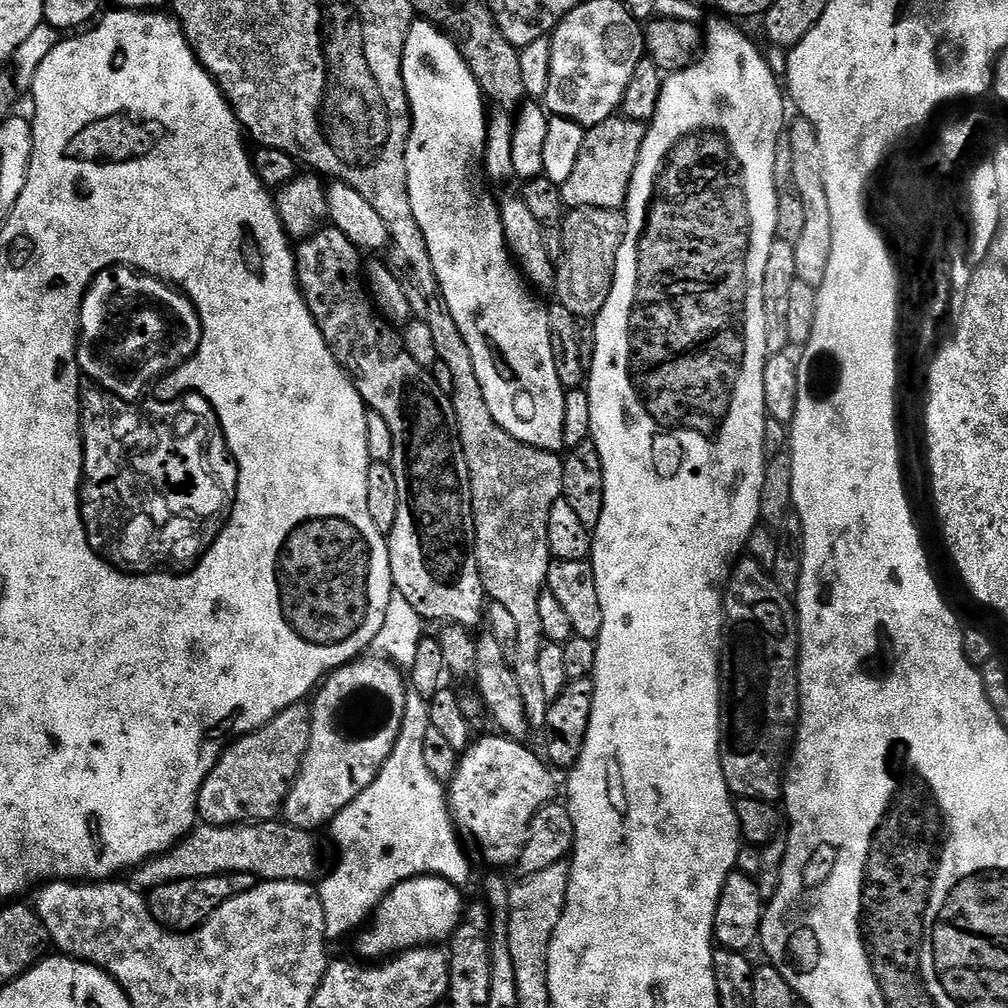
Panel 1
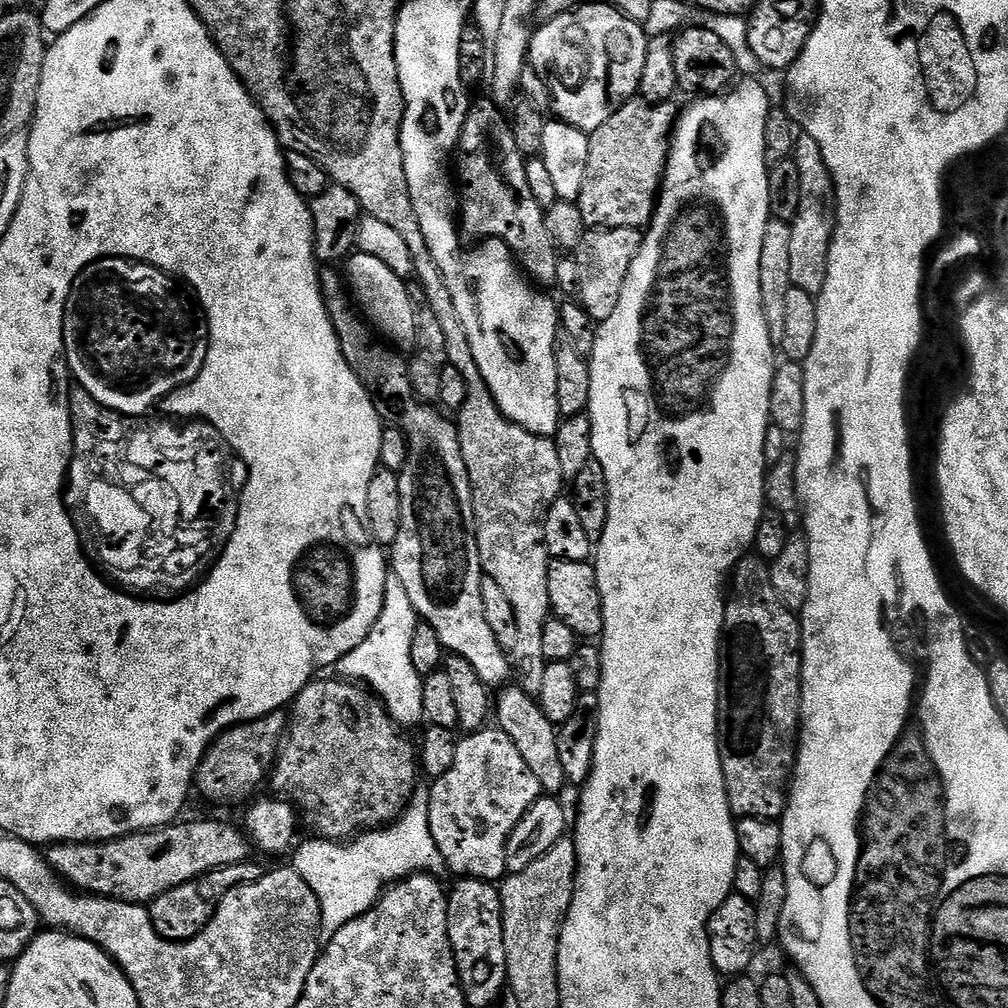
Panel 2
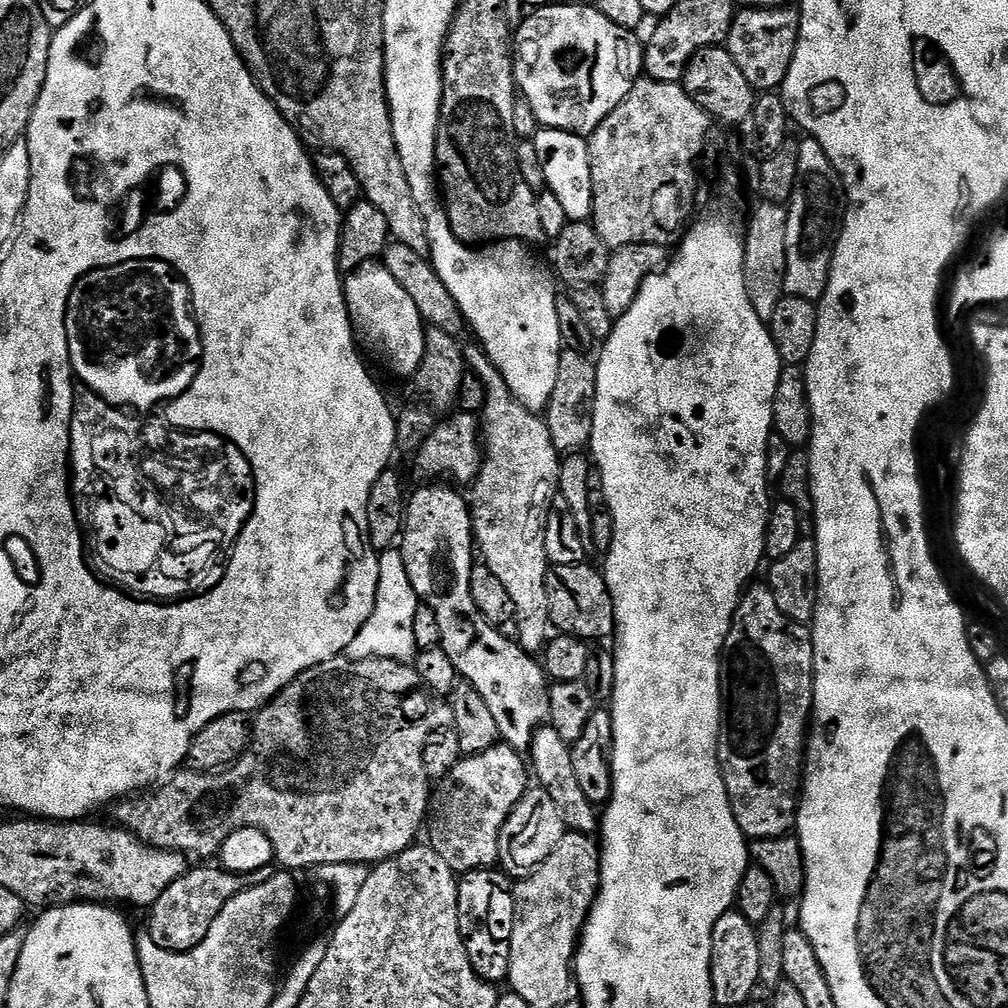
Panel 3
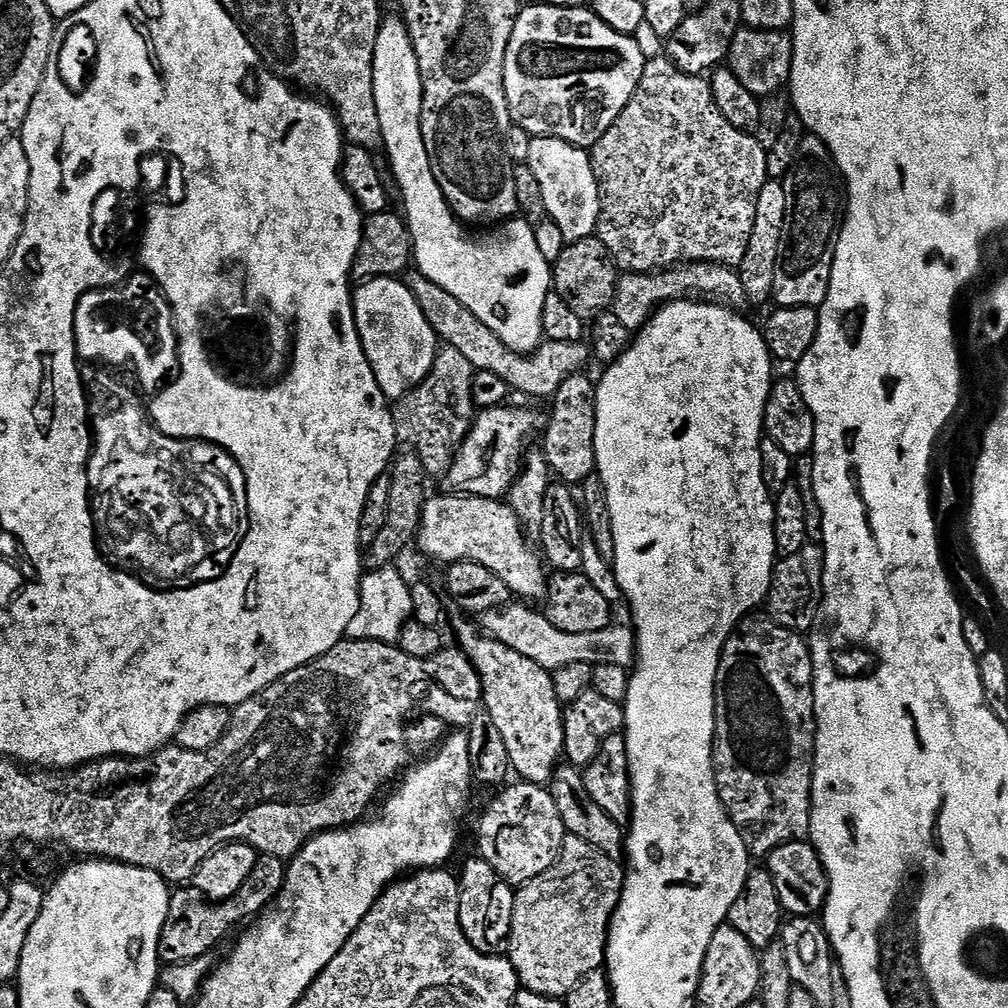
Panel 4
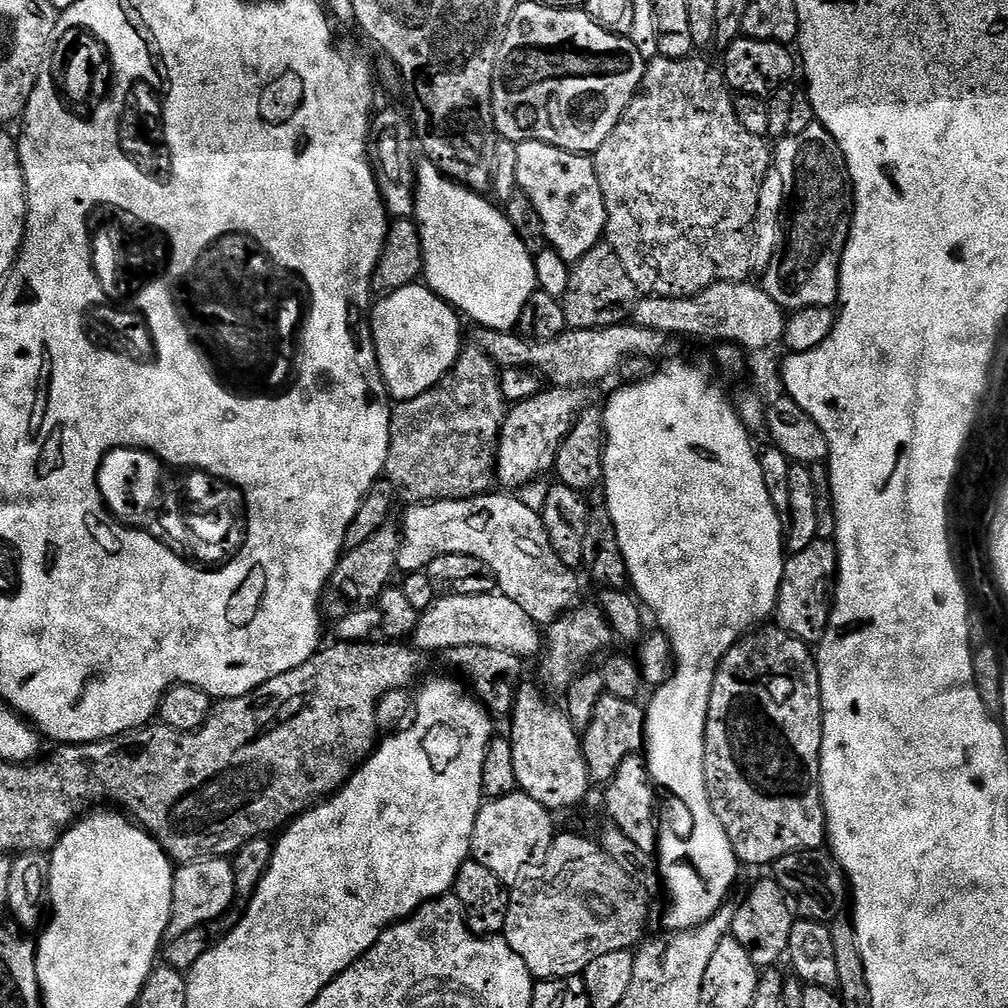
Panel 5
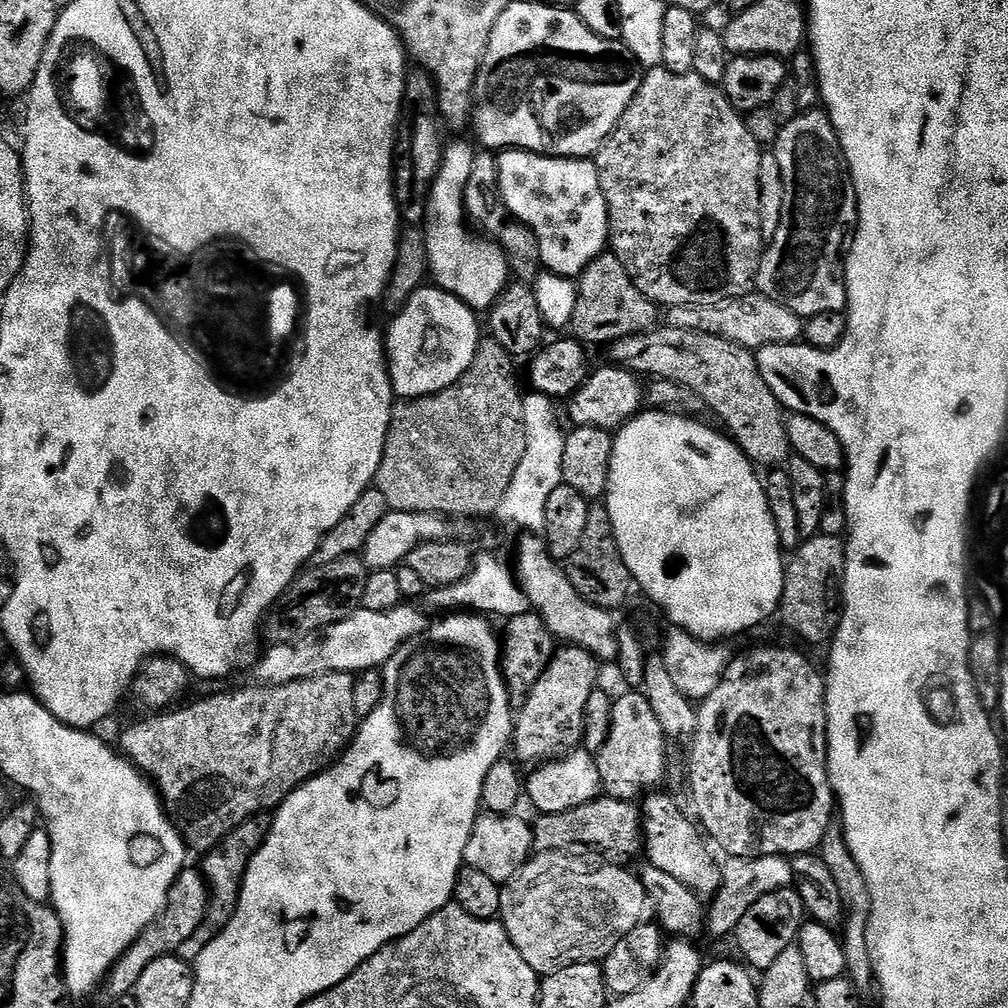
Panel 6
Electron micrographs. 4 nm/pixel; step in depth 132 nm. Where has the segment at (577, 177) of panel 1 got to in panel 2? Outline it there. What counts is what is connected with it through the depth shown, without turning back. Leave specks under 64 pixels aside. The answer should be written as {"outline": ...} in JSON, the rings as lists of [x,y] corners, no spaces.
{"outline":[[[633,98],[610,114],[598,130],[590,133],[586,178],[582,178],[582,194],[578,194],[575,201],[589,229],[647,229],[656,210],[664,168],[668,164],[668,149],[678,119],[678,108],[674,105],[672,102],[648,104]]]}

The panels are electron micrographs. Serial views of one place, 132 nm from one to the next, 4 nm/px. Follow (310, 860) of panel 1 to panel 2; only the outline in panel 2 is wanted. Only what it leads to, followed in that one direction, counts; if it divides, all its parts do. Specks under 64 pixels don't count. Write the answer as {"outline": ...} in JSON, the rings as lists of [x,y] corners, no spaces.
{"outline":[[[220,820],[180,823],[173,822],[167,828],[153,828],[147,832],[132,832],[117,840],[53,844],[47,849],[46,859],[56,875],[73,889],[142,905],[147,905],[158,894],[166,894],[166,890],[174,886],[182,886],[182,882],[249,859],[250,841],[237,825],[236,829]]]}

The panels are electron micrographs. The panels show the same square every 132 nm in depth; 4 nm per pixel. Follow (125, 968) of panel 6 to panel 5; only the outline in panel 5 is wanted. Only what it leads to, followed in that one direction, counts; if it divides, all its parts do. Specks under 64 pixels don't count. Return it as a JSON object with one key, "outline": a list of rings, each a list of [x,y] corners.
{"outline":[[[209,858],[194,860],[191,864],[182,864],[175,869],[172,877],[172,913],[168,923],[167,939],[182,938],[195,928],[211,924],[221,919],[220,915],[236,900],[238,872],[233,861],[228,858]]]}

